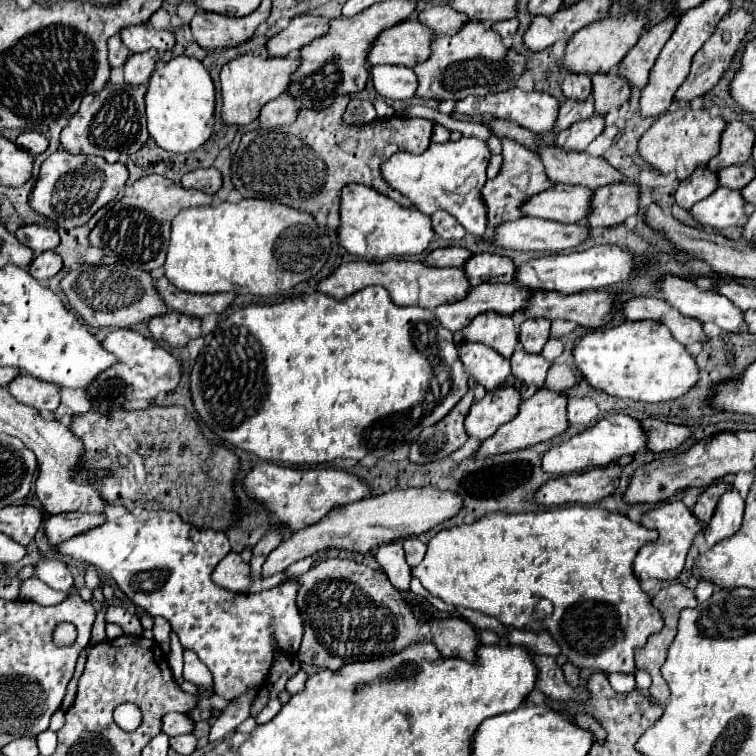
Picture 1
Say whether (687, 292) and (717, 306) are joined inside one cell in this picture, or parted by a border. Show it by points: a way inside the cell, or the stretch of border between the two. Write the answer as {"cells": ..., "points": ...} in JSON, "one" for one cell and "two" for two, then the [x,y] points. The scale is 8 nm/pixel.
{"cells":"one","points":[[700,308]]}

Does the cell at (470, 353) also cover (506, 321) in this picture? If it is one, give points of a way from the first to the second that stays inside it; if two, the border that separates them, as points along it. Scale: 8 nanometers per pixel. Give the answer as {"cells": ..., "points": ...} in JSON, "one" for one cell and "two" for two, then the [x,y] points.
{"cells":"two","points":[[458,348],[467,343],[479,342],[486,344],[486,346],[491,346],[504,358],[509,359]]}

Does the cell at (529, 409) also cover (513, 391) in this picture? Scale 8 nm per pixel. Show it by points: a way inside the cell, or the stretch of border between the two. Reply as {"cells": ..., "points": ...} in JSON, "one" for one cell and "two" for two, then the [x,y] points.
{"cells":"two","points":[[482,441],[493,436],[498,431],[498,428],[501,428],[506,422],[511,422],[518,415],[521,402]]}

